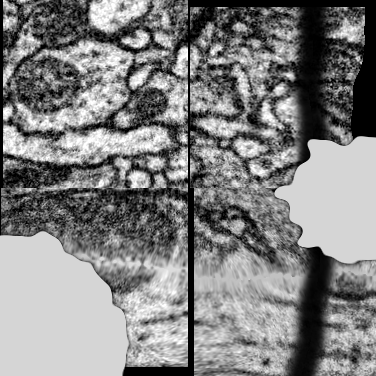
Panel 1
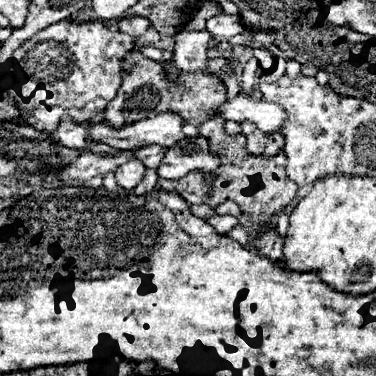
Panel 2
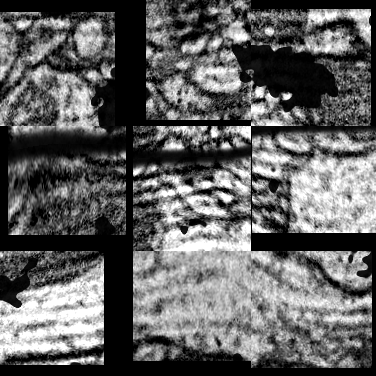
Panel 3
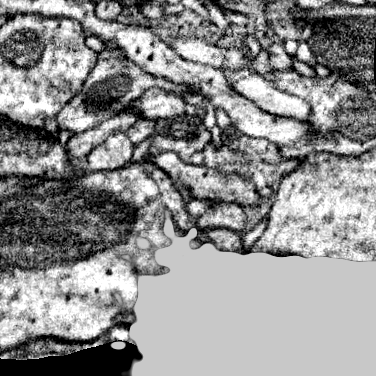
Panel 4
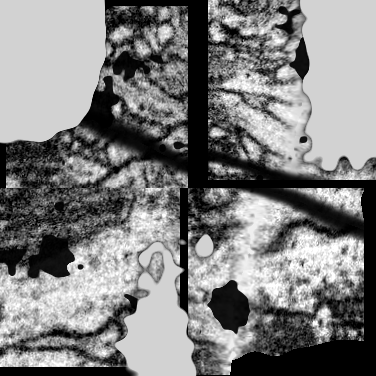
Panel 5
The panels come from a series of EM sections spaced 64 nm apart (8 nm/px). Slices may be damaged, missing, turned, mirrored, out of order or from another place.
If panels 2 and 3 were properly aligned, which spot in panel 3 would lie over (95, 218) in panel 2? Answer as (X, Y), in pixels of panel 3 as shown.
(102, 195)

